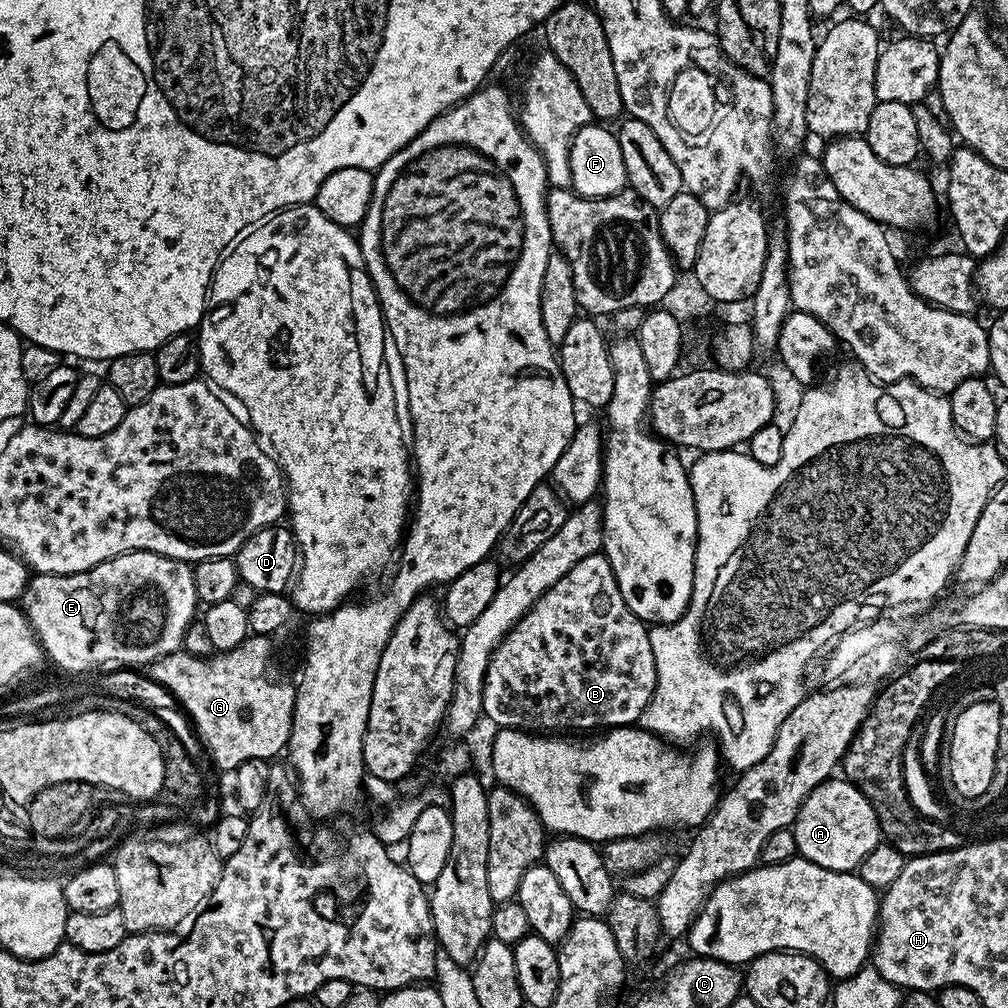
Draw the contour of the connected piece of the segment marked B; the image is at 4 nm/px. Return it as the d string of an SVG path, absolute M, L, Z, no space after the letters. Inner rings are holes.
M597 554L590 558L582 558L582 562L578 562L578 566L574 566L574 570L570 570L570 574L558 578L558 582L554 582L554 586L550 586L550 590L546 590L546 594L542 594L542 598L538 598L538 602L534 602L531 610L510 629L508 637L496 648L496 653L492 655L492 661L486 670L486 682L482 690L482 706L484 707L483 713L494 718L499 729L518 728L533 734L539 733L541 730L568 730L564 728L600 728L596 730L604 730L609 726L635 725L646 710L655 689L654 650L650 650L650 638L645 621L639 620L630 610L630 606L626 606L626 602L622 598L622 590L614 578L614 570L610 566L607 556Z

